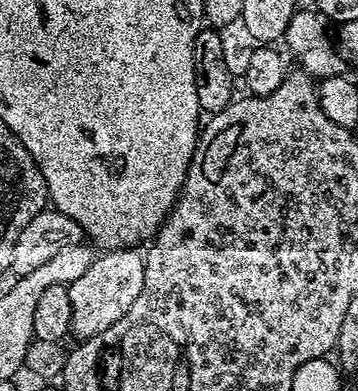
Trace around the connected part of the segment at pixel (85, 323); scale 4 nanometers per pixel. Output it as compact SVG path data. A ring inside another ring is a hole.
M126 247L102 252L93 260L91 267L87 267L87 271L68 286L72 307L71 331L78 340L89 340L107 331L108 327L127 315L139 297L143 289L145 258L137 251L136 248Z

